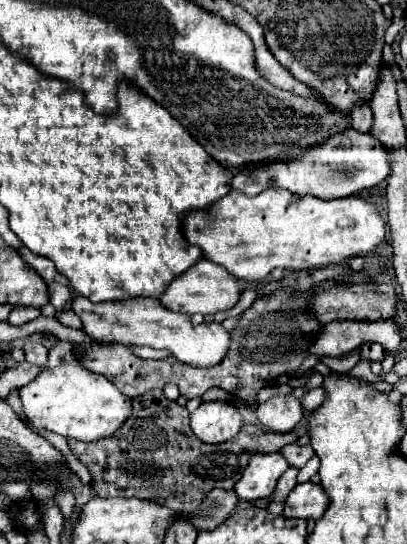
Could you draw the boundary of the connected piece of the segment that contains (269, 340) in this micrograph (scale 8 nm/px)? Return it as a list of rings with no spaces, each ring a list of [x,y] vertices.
[[[277,292],[271,298],[255,300],[249,310],[241,314],[237,328],[231,332],[231,348],[225,360],[213,368],[191,368],[189,364],[179,362],[175,356],[167,356],[163,360],[141,360],[133,356],[127,346],[121,344],[99,344],[85,346],[87,356],[83,356],[83,364],[87,370],[95,374],[103,374],[109,382],[121,388],[123,394],[135,398],[153,388],[163,388],[165,384],[179,386],[181,396],[195,398],[203,396],[209,388],[217,386],[225,392],[247,402],[249,408],[257,408],[257,392],[267,386],[277,376],[291,376],[299,370],[301,360],[309,356],[309,346],[313,342],[315,332],[321,324],[307,312],[307,298],[311,292]]]

